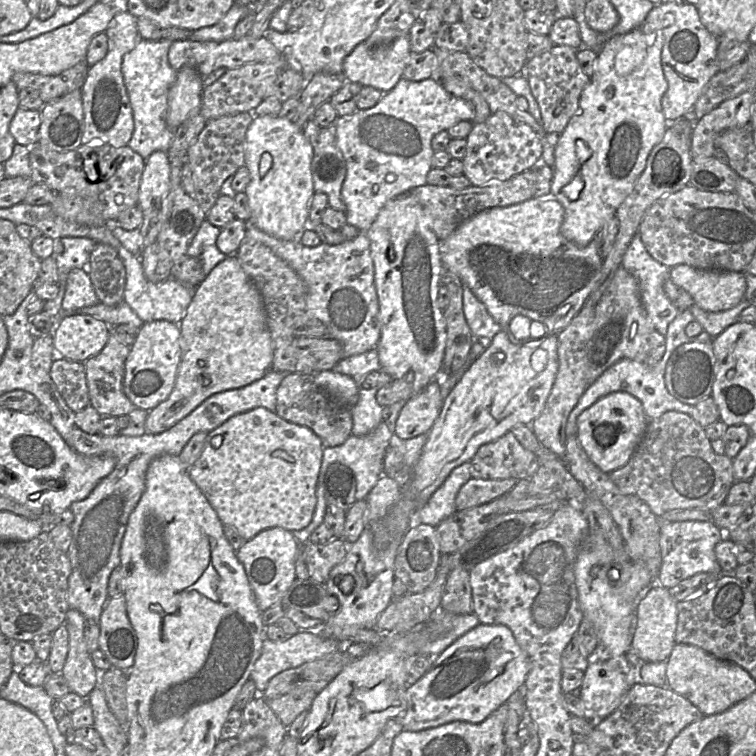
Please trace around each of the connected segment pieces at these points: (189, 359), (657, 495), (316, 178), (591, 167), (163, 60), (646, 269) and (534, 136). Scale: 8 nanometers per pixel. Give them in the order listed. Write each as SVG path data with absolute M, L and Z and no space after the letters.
M235 255L228 256L214 267L196 287L186 314L178 325L181 332L181 360L175 385L168 398L148 412L145 421L145 433L148 434L158 434L170 429L207 398L249 385L265 376L272 366L274 343L267 325L264 302Z
M667 411L658 418L648 420L646 430L628 462L611 471L609 476L623 494L638 496L649 505L656 516L683 508L713 510L724 503L735 482L732 459L713 450L704 428L691 415L677 411Z
M311 118L303 132L313 147L311 170L315 192L327 194L329 206L345 212L341 188L346 162L336 143L335 125L321 127Z
M637 28L608 37L598 51L593 74L581 93L578 109L560 134L555 148L551 194L564 207L561 234L578 246L588 245L599 230L616 216L618 207L632 192L645 169L651 150L662 141L671 123L662 109L662 98L668 88L661 63L662 47L661 31L646 34Z
M140 38L122 61L122 74L134 118L134 132L128 146L145 160L155 151L167 153L174 137L175 131L166 123L168 95L177 77L177 71L168 62L168 50L172 42Z
M638 232L629 243L621 265L638 280L648 317L655 329L665 335L668 325L680 311L664 290L671 268L649 254Z
M504 111L494 112L485 121L474 123L466 140L463 173L474 185L508 180L541 162L542 138L528 124Z

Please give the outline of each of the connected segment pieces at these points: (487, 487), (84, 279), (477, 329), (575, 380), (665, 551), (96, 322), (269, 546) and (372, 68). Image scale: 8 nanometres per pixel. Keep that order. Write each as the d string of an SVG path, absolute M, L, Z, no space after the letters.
M471 477L457 493L455 509L464 510L490 502L507 493L515 484L516 478L481 479Z
M80 268L72 269L67 276L62 310L74 312L84 307L96 305L99 302L89 273Z
M462 285L462 305L466 322L475 338L492 339L502 329L485 305L465 285Z
M587 299L571 322L559 332L557 336L557 374L542 412L530 424L538 441L562 461L566 450L566 424L569 415L588 387L586 380L587 344L594 331L596 305Z
M712 520L662 521L659 532L662 562L658 581L661 586L669 589L701 572L720 574L720 576L725 574L714 553L714 547L724 538L724 532Z
M85 314L62 317L54 332L54 348L61 358L84 363L106 345L112 324Z
M280 527L268 528L245 542L236 552L243 564L257 606L261 612L276 604L296 579L295 566L299 542L291 531Z
M409 35L380 46L369 46L364 41L345 57L343 73L347 81L386 93L402 78L410 52Z

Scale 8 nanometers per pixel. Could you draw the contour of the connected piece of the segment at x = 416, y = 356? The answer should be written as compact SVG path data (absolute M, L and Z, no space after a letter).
M410 192L389 200L366 231L370 238L374 262L374 280L379 302L381 333L375 347L381 371L393 379L404 379L417 393L433 381L443 367L446 350L446 322L437 304L443 266L440 259L441 241L432 229L432 220L422 204Z

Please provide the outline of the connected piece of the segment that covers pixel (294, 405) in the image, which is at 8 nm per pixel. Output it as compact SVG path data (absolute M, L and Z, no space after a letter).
M288 374L280 383L276 395L275 413L288 422L310 428L321 439L324 448L339 446L351 435L351 408L331 399L316 384L314 374Z

